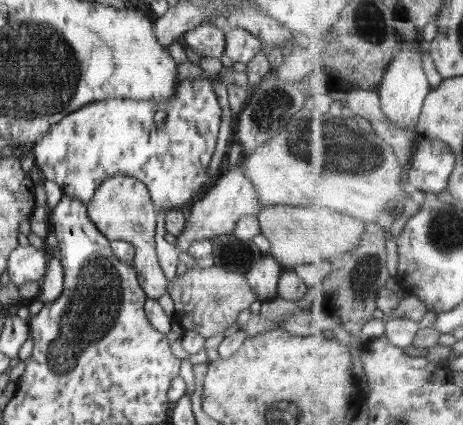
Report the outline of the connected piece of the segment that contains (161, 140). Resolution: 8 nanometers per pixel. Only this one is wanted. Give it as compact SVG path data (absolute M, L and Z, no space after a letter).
M205 75L194 80L184 79L179 81L174 94L164 102L108 98L74 110L36 141L30 161L36 163L44 180L58 183L63 195L74 197L82 203L91 201L102 181L122 173L142 181L148 187L148 193L158 210L179 209L184 203L198 199L211 183L206 175L216 149L221 117L222 107L214 92L211 77Z

